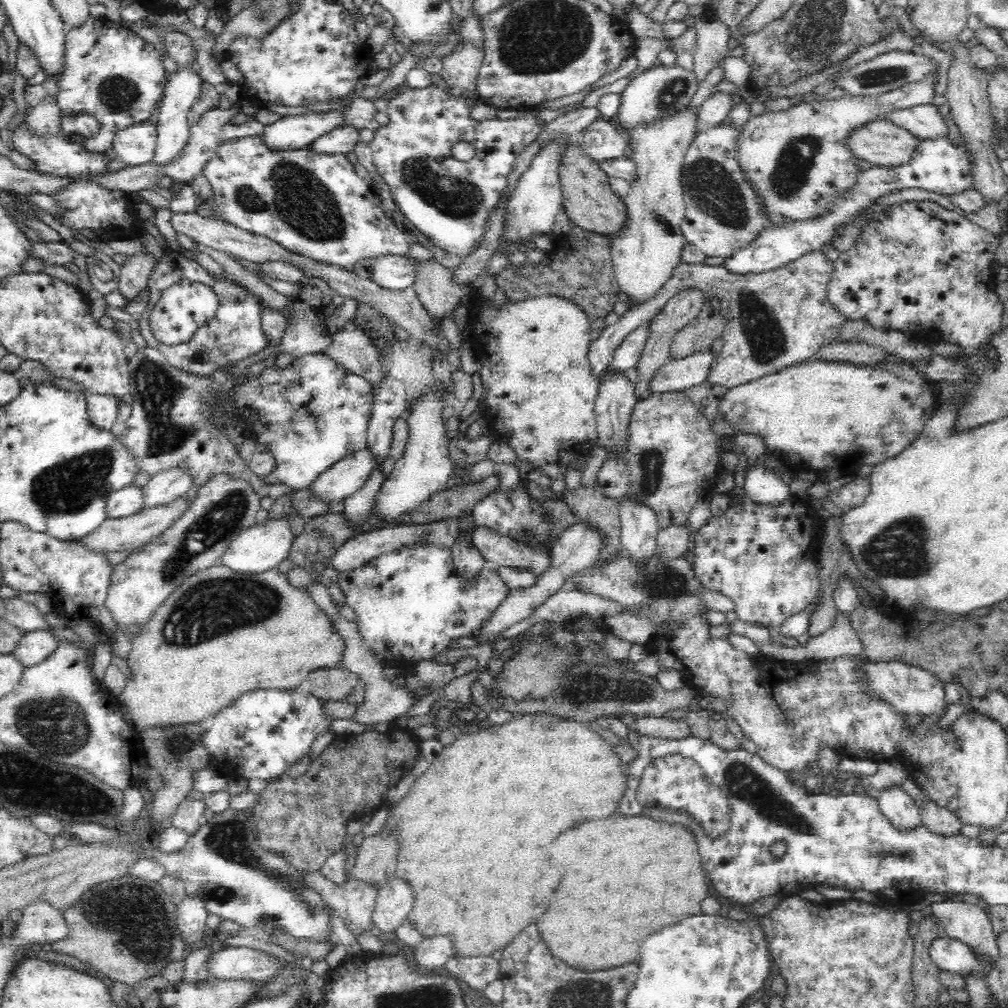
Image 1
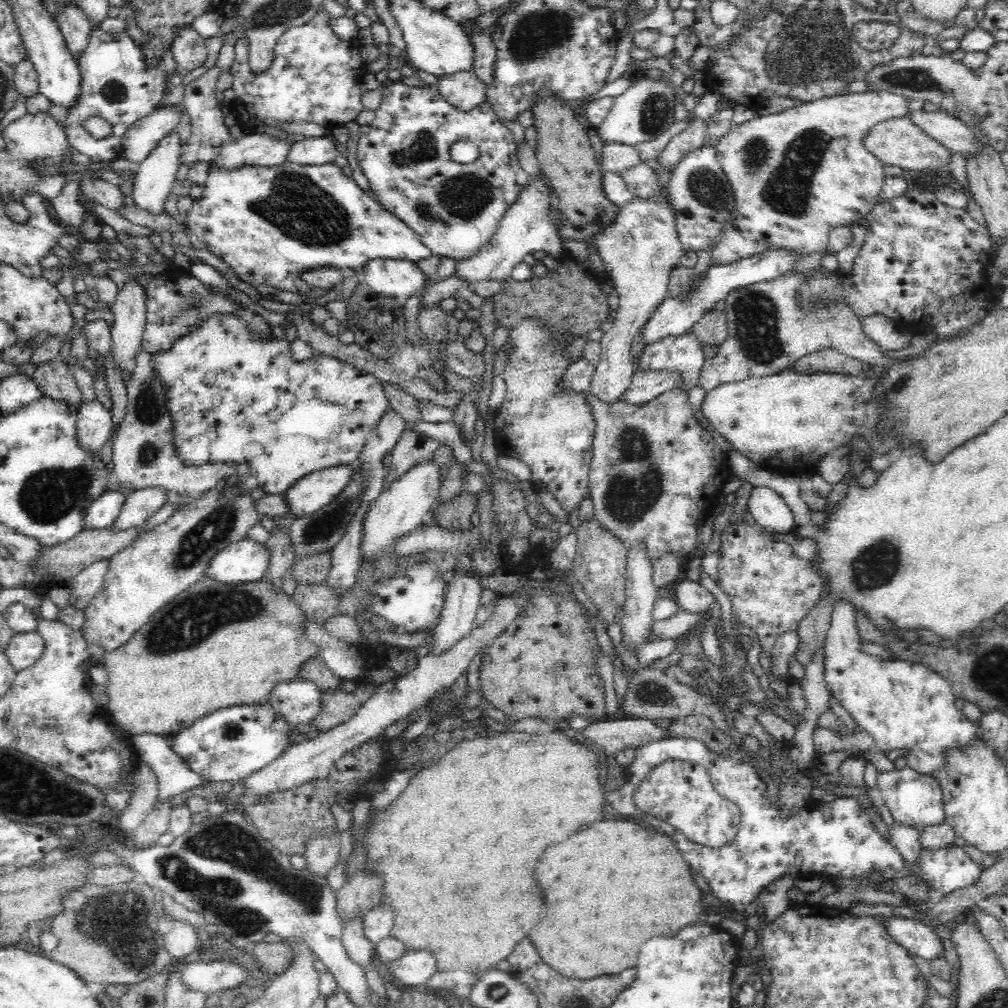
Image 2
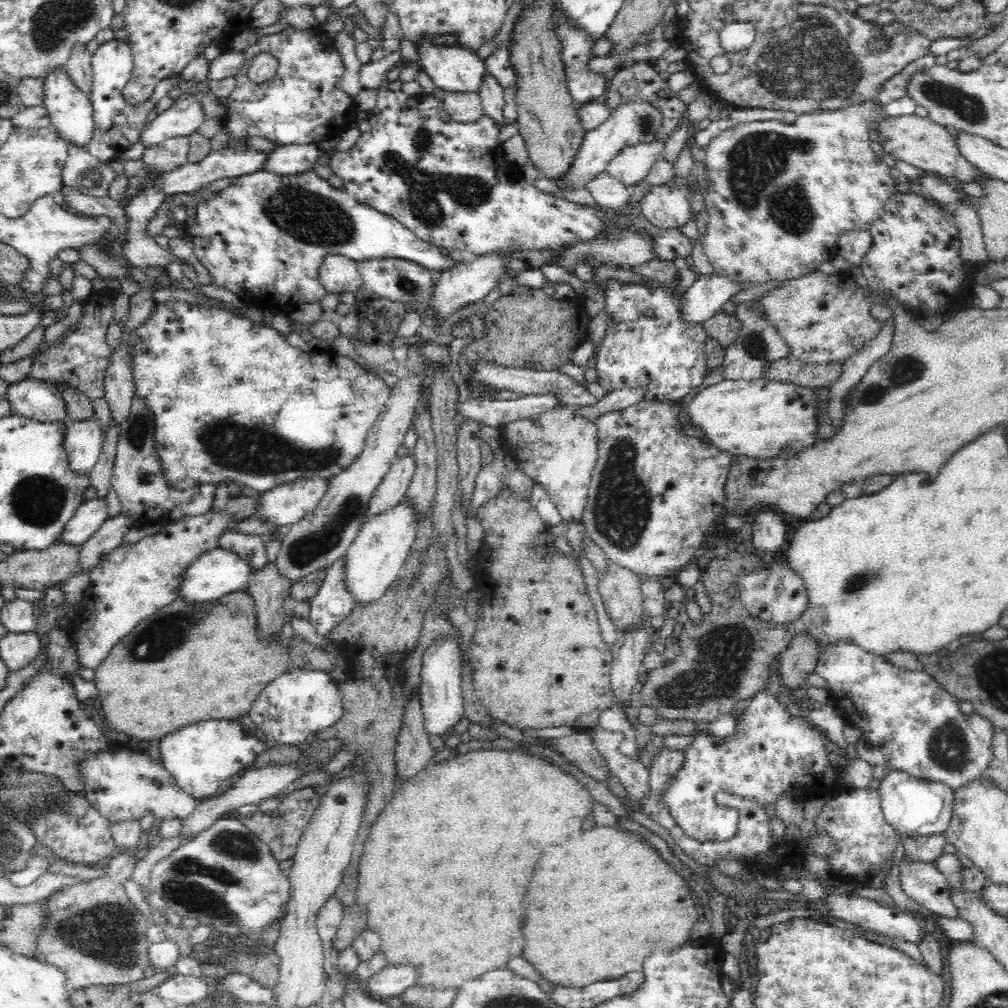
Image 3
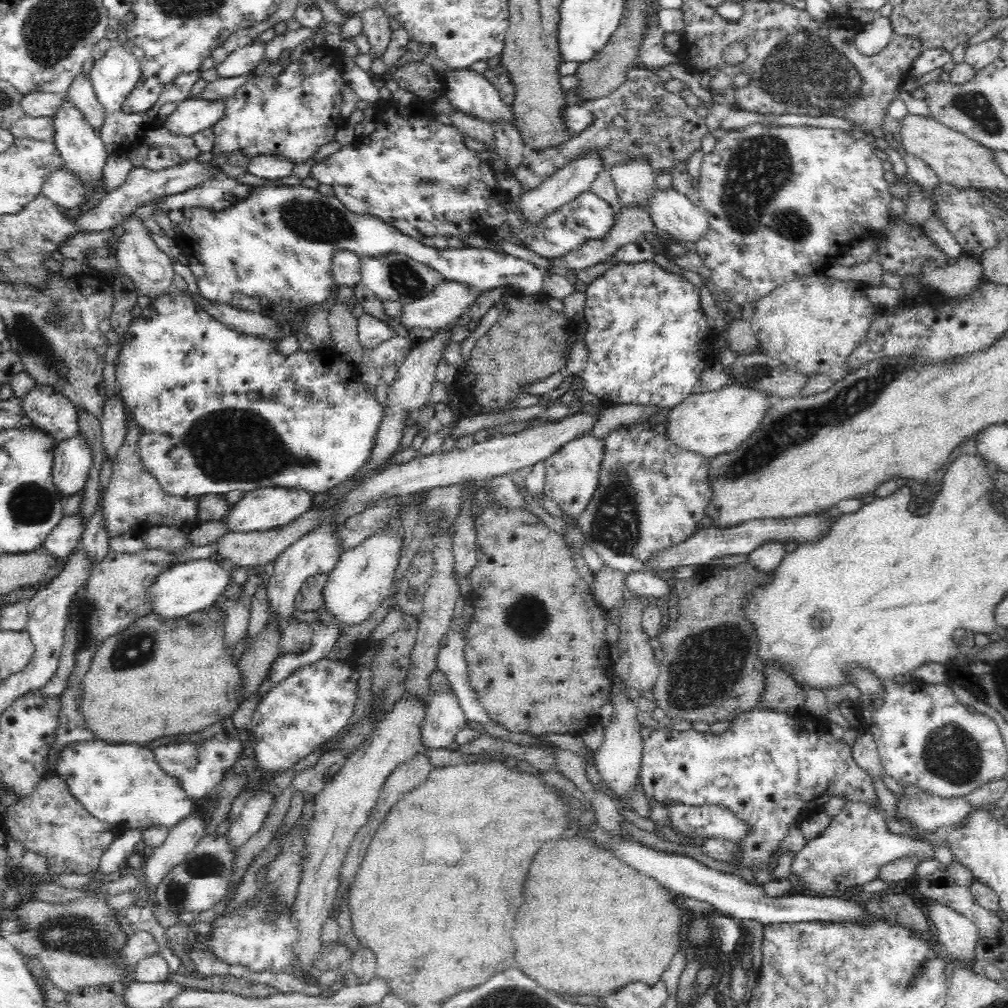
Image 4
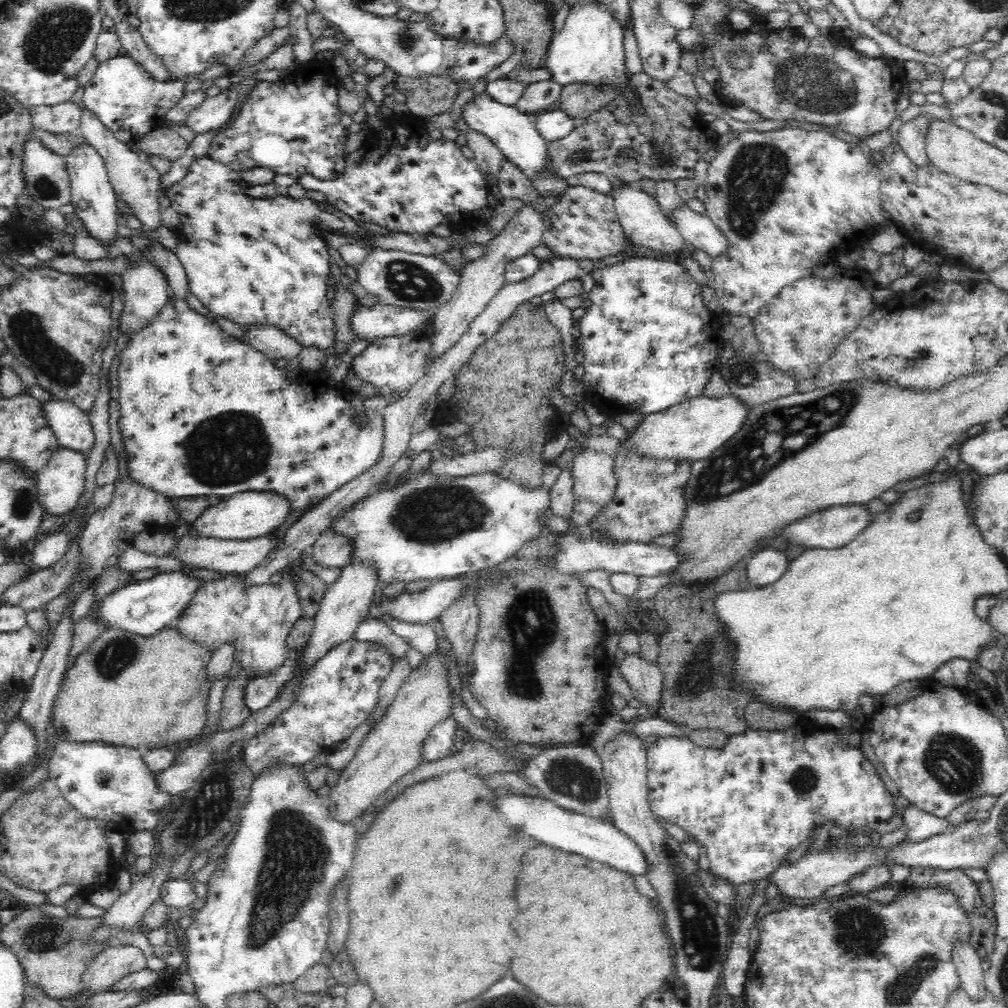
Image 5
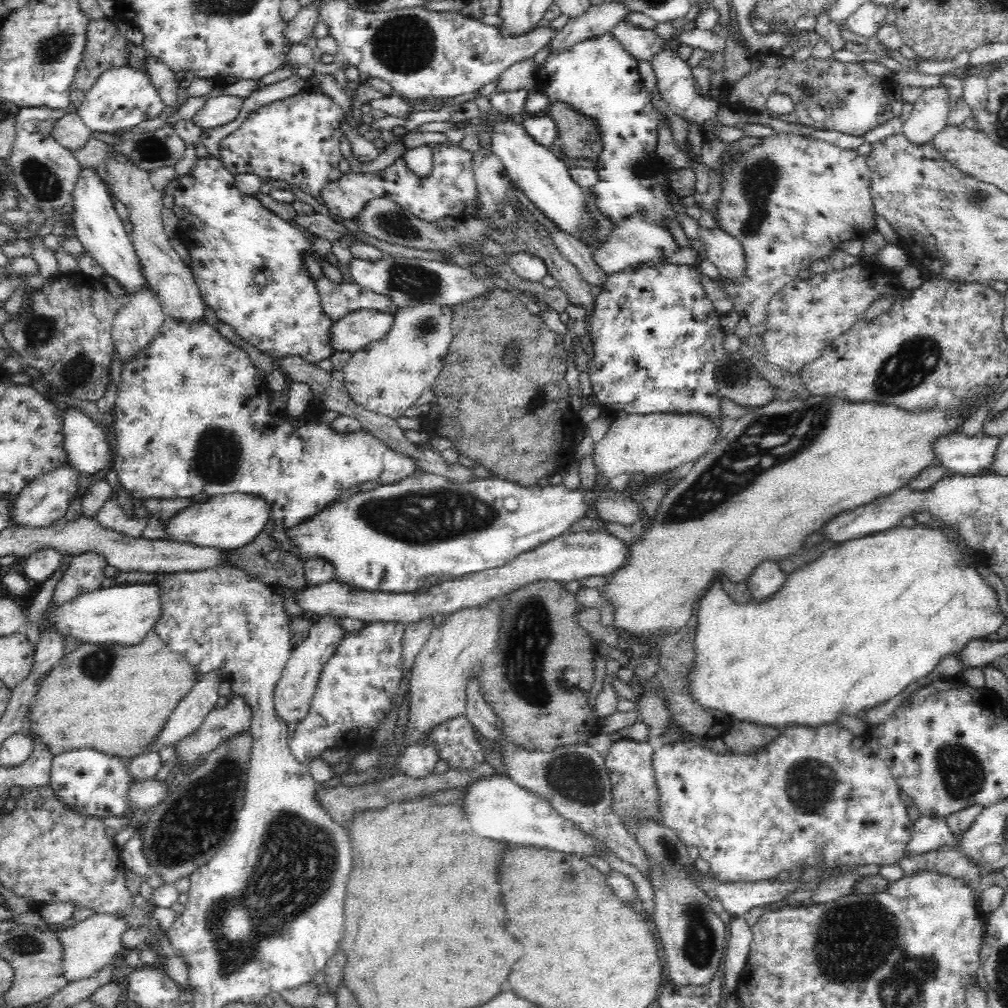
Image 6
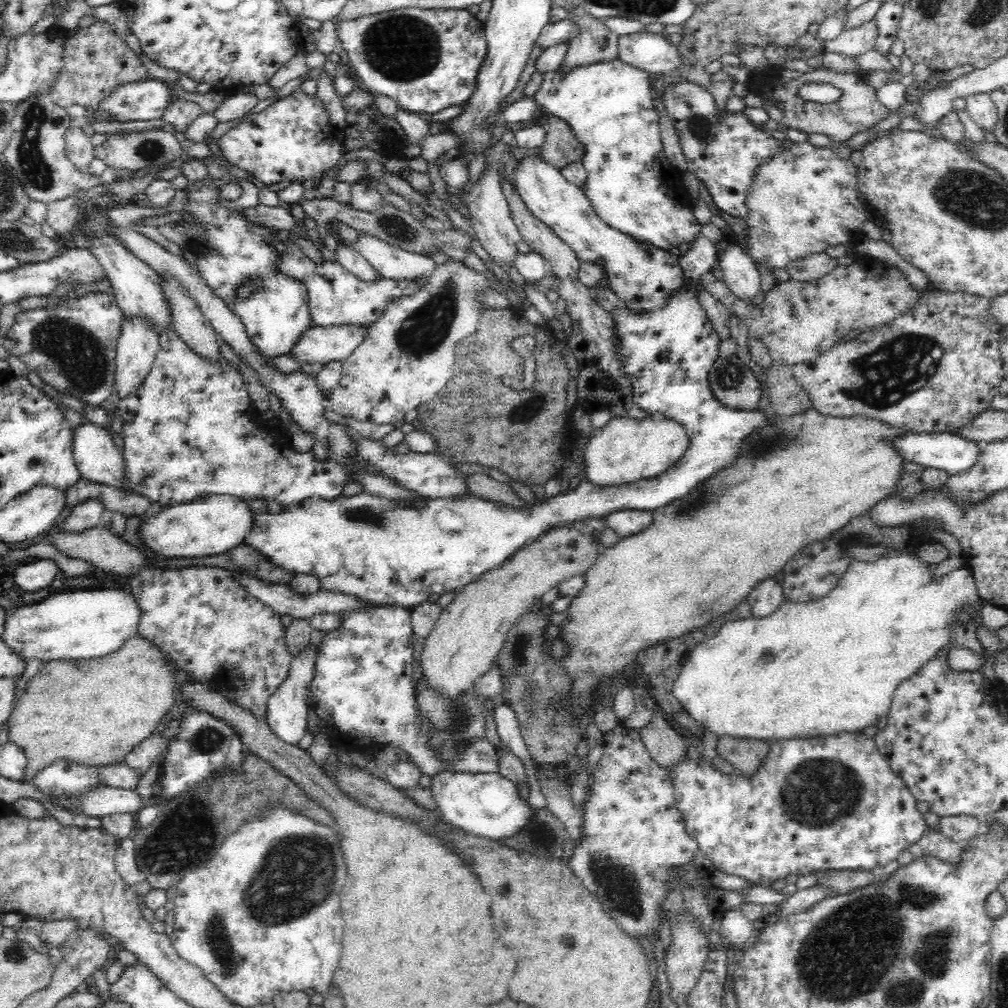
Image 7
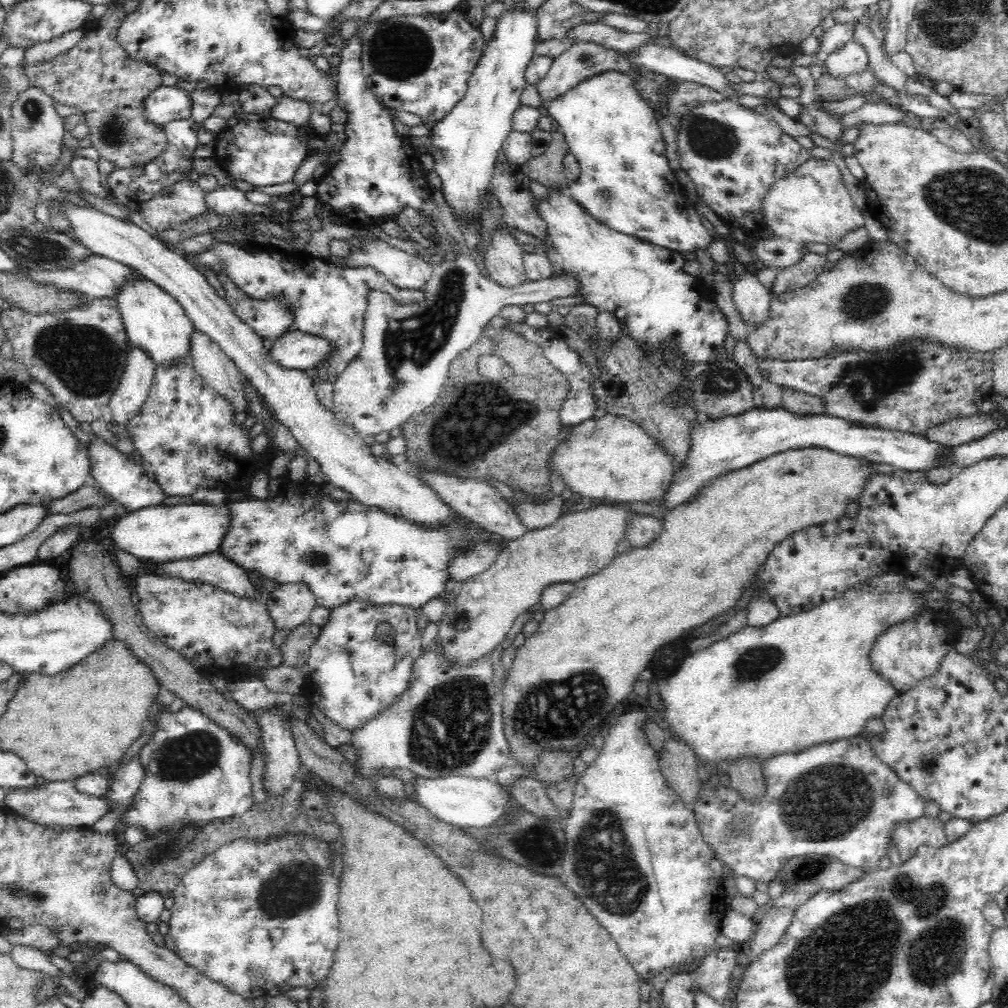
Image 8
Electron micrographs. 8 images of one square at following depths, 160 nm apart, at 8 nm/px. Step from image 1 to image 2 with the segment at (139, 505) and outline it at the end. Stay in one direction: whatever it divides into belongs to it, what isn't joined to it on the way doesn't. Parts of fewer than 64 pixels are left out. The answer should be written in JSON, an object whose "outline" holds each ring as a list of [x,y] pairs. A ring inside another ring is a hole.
{"outline":[[[118,490],[103,492],[93,504],[86,510],[86,524],[84,530],[93,528],[111,527],[125,508],[127,494]]]}

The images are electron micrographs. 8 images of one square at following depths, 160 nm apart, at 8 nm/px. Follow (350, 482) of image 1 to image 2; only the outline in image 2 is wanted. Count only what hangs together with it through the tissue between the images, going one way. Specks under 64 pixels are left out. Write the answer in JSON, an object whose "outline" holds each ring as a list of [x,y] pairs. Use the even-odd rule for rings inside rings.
{"outline":[[[352,463],[318,469],[298,480],[285,495],[290,502],[290,514],[301,517],[329,506],[340,492],[354,480],[356,467]]]}

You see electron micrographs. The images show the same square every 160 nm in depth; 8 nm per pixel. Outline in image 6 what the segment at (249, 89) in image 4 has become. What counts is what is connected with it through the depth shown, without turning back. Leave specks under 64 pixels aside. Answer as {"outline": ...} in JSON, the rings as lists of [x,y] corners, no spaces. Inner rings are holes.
{"outline":[[[302,89],[292,96],[275,100],[250,111],[234,132],[217,142],[219,159],[234,175],[254,173],[260,178],[284,180],[296,189],[300,197],[315,200],[327,184],[343,175],[338,168],[338,163],[343,158],[339,147],[342,120],[344,120],[344,110],[334,103],[334,99],[326,93]]]}

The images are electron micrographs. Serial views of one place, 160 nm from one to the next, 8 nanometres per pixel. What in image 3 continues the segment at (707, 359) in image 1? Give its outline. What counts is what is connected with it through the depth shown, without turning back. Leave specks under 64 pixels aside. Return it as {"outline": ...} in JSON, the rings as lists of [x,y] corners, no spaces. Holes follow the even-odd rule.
{"outline":[[[633,386],[616,389],[602,396],[600,402],[596,402],[596,406],[580,408],[577,412],[582,413],[586,419],[593,422],[600,413],[628,408],[628,406],[642,402],[646,399],[646,394],[648,394],[648,387],[646,386]]]}

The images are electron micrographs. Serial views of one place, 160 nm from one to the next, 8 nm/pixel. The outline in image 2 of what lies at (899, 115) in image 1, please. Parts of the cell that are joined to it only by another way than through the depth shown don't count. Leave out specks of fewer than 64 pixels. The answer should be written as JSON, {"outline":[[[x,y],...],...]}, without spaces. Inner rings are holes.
{"outline":[[[922,108],[914,109],[914,112],[907,113],[906,117],[928,138],[934,139],[953,153],[962,154],[964,158],[977,149],[968,127],[944,109],[933,112]]]}

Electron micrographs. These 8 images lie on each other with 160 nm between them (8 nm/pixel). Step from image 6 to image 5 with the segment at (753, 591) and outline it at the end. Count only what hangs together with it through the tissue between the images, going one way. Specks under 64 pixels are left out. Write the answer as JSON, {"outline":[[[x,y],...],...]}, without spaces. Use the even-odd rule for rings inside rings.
{"outline":[[[764,547],[747,558],[748,580],[758,587],[770,584],[783,575],[788,563],[784,551]]]}

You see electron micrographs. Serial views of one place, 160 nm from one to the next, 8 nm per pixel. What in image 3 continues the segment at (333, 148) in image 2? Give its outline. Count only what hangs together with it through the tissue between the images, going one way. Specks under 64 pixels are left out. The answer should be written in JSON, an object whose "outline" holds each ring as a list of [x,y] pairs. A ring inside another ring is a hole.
{"outline":[[[317,142],[278,145],[270,152],[264,169],[274,173],[282,173],[284,176],[301,173],[314,168],[314,164],[324,154],[328,154],[328,151],[321,148]]]}

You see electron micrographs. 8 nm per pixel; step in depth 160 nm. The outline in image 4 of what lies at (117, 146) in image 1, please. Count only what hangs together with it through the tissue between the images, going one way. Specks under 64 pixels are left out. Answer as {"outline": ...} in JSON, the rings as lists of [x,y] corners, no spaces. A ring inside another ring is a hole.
{"outline":[[[192,95],[177,103],[177,108],[163,120],[162,127],[176,136],[192,136],[212,127],[225,111],[225,99],[208,101]]]}

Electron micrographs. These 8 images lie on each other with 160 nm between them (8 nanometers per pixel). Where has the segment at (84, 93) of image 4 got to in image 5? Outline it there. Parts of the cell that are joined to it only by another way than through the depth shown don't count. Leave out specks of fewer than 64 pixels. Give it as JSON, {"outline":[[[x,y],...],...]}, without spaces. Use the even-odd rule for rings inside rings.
{"outline":[[[84,100],[78,104],[78,108],[80,111],[78,132],[80,132],[84,140],[92,144],[98,150],[98,153],[104,157],[104,165],[106,165],[106,171],[108,171],[108,177],[110,177],[110,183],[112,183],[115,193],[122,197],[122,201],[132,205],[134,216],[142,223],[142,230],[144,232],[153,232],[162,224],[161,210],[158,206],[160,174],[153,166],[150,166],[148,161],[140,160],[138,154],[132,151],[129,145],[120,142],[114,136],[114,133],[100,121],[98,113],[86,107]]]}

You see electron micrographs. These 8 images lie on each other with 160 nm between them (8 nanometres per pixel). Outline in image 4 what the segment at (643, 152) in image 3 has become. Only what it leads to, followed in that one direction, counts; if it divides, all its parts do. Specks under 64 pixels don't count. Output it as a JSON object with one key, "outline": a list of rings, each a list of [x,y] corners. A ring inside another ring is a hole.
{"outline":[[[632,157],[616,163],[608,171],[616,183],[620,204],[640,203],[649,206],[649,200],[656,190],[655,172],[650,157]]]}

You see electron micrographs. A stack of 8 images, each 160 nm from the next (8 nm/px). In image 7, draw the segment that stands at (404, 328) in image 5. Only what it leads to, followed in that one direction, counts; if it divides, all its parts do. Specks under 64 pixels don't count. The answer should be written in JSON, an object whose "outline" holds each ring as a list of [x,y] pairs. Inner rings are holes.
{"outline":[[[364,323],[363,325],[313,326],[302,334],[302,340],[294,348],[295,354],[292,358],[300,364],[319,362],[325,365],[328,362],[343,362],[368,336],[370,325]]]}

